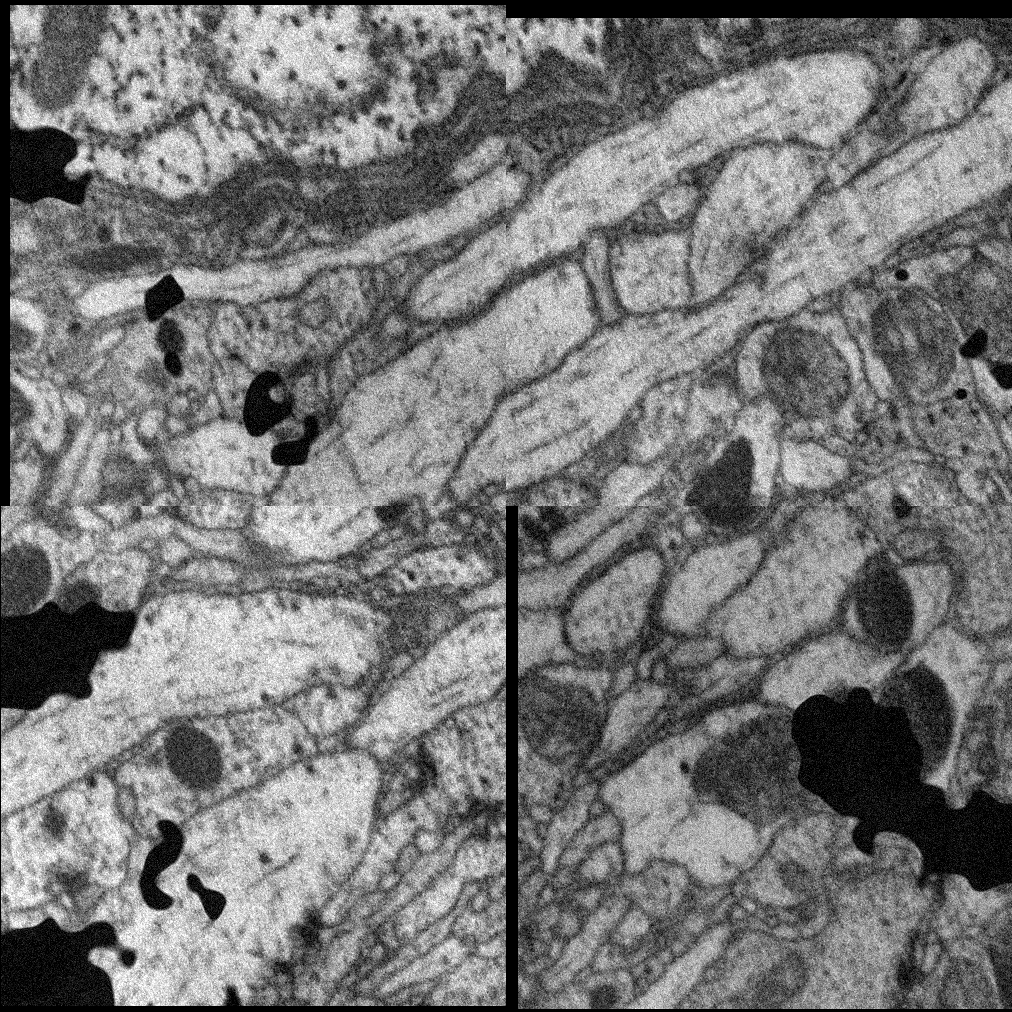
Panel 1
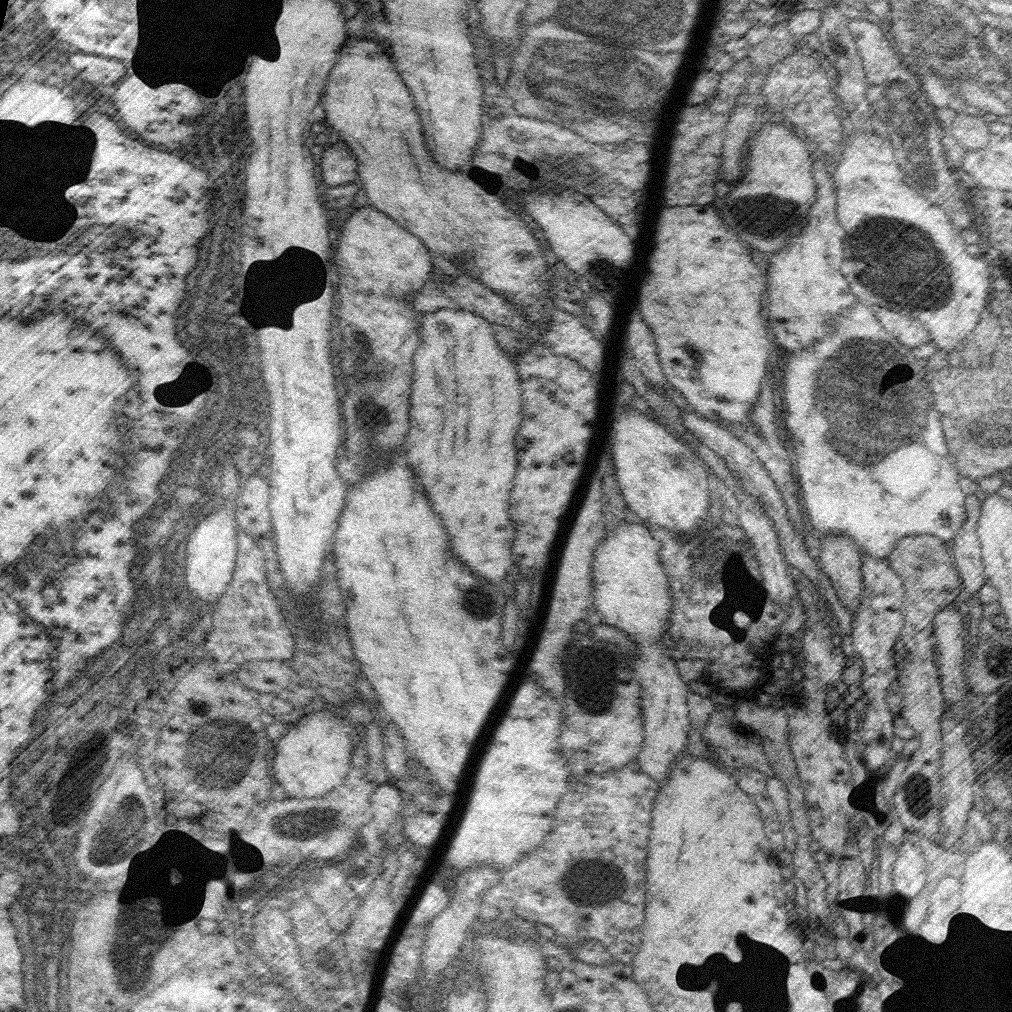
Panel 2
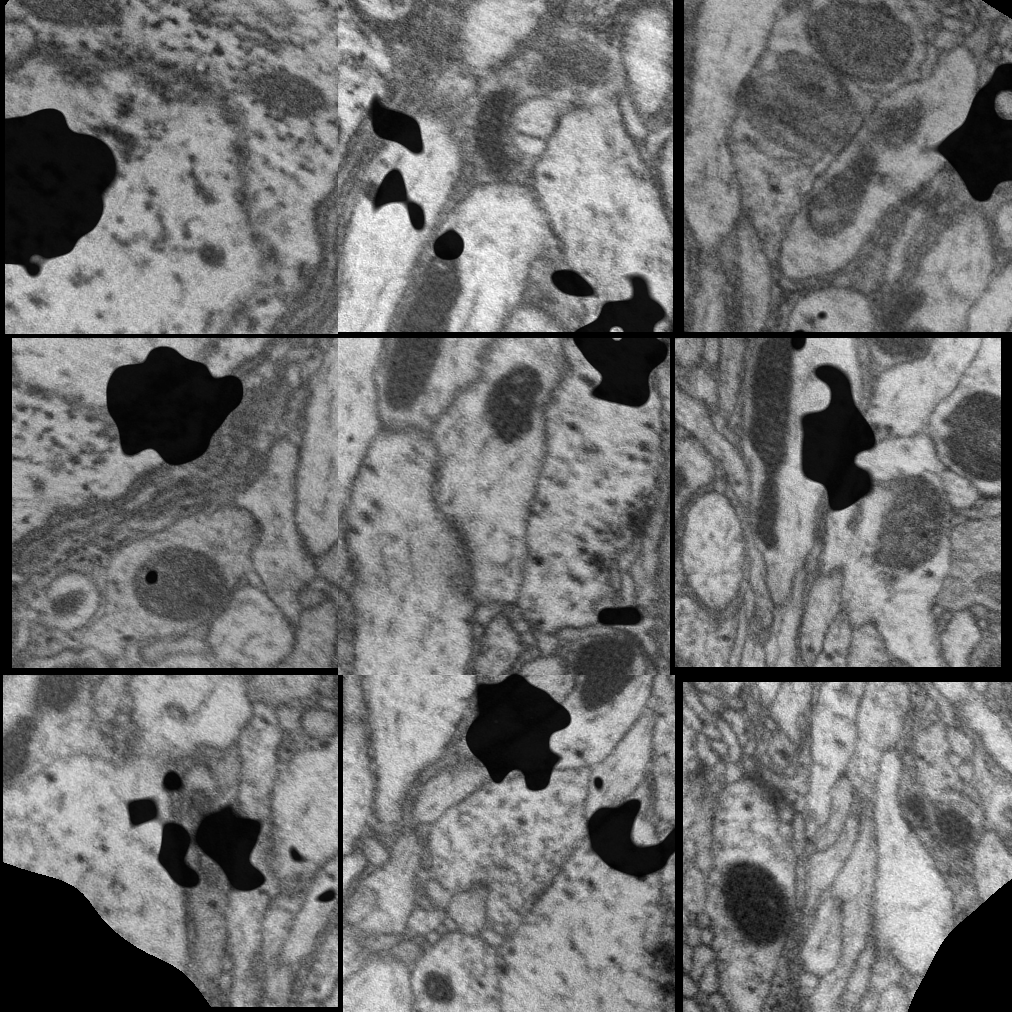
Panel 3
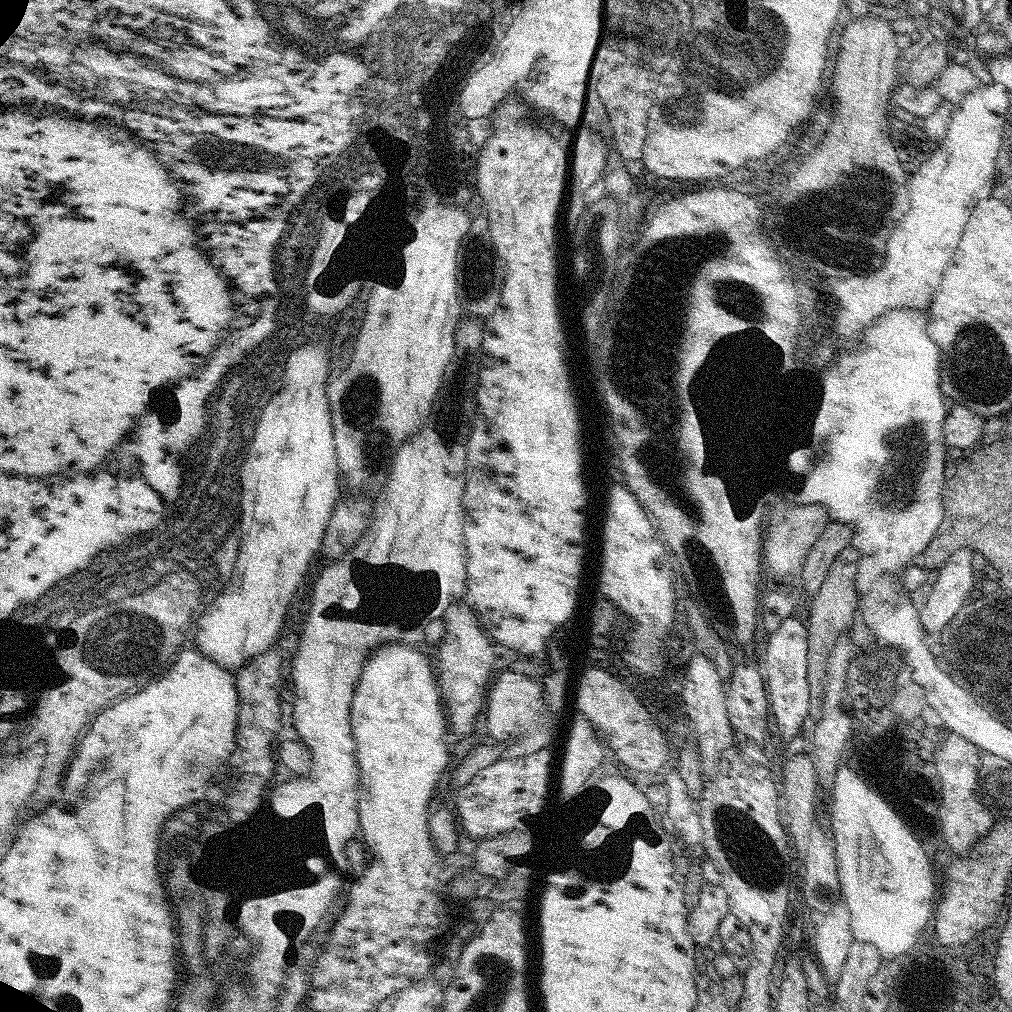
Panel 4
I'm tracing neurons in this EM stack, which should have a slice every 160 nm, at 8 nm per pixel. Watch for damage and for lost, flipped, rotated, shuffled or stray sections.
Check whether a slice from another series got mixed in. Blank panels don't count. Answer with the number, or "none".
none

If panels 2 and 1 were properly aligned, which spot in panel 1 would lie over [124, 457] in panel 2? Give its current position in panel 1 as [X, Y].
[325, 147]

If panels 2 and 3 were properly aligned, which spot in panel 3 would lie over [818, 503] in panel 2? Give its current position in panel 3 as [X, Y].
[817, 595]

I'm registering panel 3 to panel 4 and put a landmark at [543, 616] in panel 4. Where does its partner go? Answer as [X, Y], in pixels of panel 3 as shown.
[582, 616]

